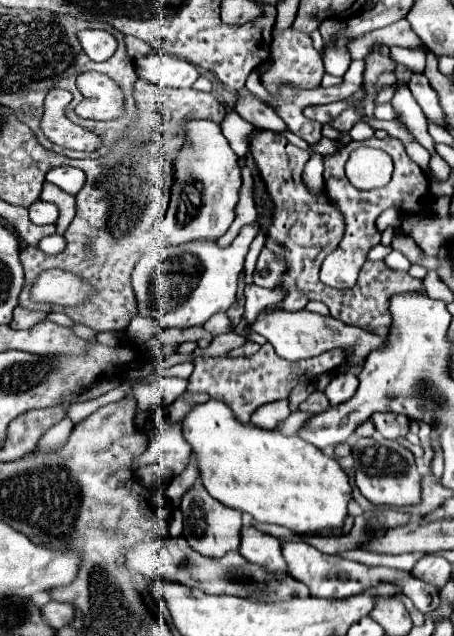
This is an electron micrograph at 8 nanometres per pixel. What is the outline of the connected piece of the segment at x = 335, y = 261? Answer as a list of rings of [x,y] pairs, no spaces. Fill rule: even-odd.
[[[372,137],[368,141],[350,141],[338,153],[326,155],[324,157],[324,181],[326,181],[326,191],[330,193],[330,197],[334,197],[334,201],[338,201],[338,209],[342,209],[342,213],[346,215],[346,233],[344,233],[344,239],[340,241],[340,245],[324,259],[322,269],[320,269],[320,279],[326,285],[330,285],[330,287],[348,289],[358,279],[358,271],[360,271],[360,267],[366,261],[368,251],[374,245],[380,243],[380,231],[376,229],[376,219],[380,217],[380,213],[384,209],[396,205],[404,213],[424,215],[426,207],[430,205],[430,189],[428,189],[430,183],[428,183],[426,173],[406,155],[404,145],[398,139],[394,139],[394,137],[388,137],[388,139],[376,139],[376,137]],[[362,145],[382,149],[382,151],[386,151],[392,157],[392,161],[394,161],[394,173],[392,173],[392,179],[390,179],[390,183],[386,187],[362,191],[362,189],[356,189],[348,181],[348,177],[344,173],[344,165],[348,161],[348,155],[354,149],[362,147]]]

